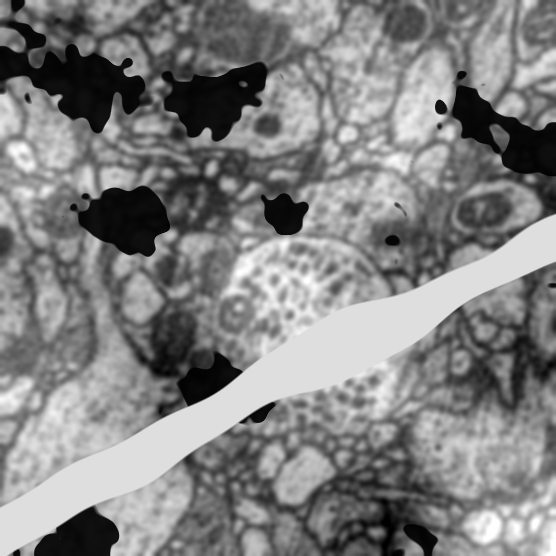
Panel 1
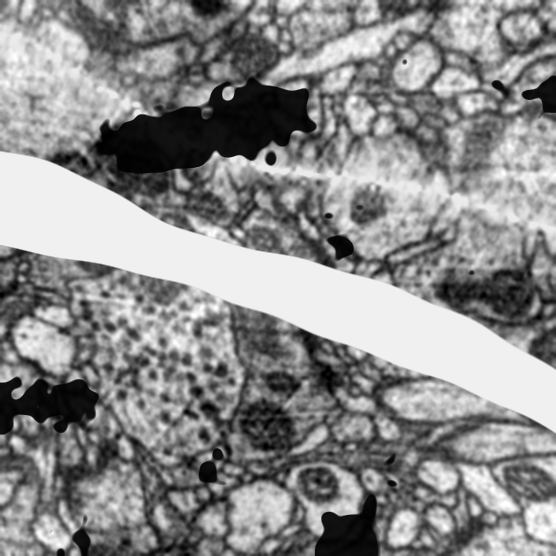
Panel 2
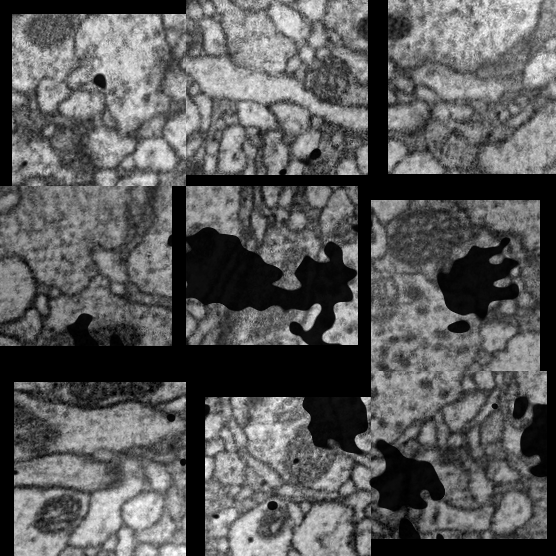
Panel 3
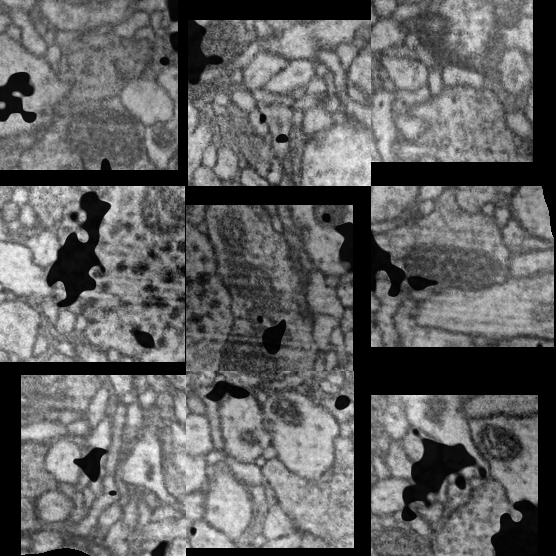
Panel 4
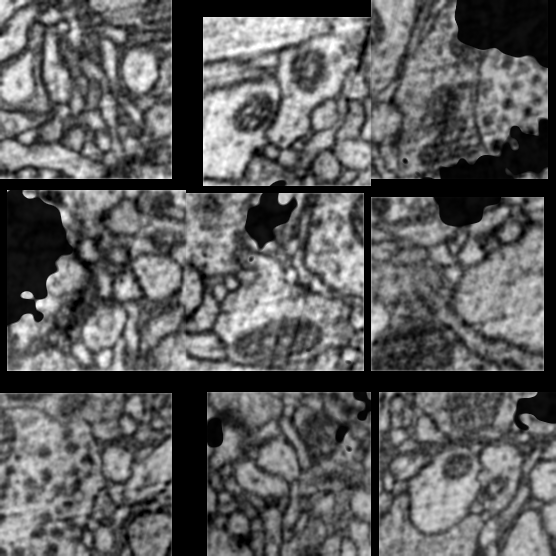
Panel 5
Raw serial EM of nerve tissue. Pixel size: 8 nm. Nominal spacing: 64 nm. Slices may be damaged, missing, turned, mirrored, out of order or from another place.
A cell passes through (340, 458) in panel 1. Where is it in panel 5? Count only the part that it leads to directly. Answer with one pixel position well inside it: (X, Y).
(103, 537)

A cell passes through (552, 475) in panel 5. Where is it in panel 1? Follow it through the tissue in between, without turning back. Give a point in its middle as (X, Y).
(482, 330)

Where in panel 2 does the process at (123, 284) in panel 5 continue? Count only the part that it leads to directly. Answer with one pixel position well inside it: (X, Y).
(452, 82)

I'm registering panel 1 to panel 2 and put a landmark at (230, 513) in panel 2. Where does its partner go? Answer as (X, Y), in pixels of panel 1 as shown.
(482, 320)

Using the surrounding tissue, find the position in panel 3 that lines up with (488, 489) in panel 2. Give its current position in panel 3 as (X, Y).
(94, 523)

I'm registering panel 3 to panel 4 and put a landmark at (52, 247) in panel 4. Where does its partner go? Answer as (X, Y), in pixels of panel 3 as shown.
(489, 336)

